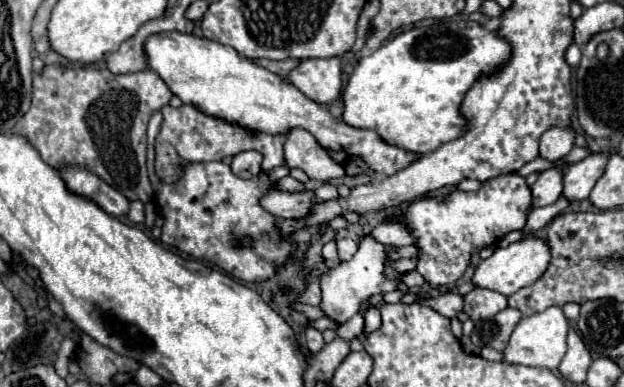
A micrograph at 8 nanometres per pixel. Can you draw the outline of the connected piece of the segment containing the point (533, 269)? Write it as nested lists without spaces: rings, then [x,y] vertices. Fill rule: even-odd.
[[[528,235],[516,243],[510,243],[508,247],[498,247],[492,257],[484,259],[474,273],[474,285],[476,287],[484,287],[484,289],[492,289],[498,291],[502,295],[512,295],[522,287],[528,287],[532,283],[536,283],[536,279],[540,279],[540,275],[544,275],[544,271],[548,269],[548,259],[550,259],[550,251],[548,251],[548,243],[540,237]]]

